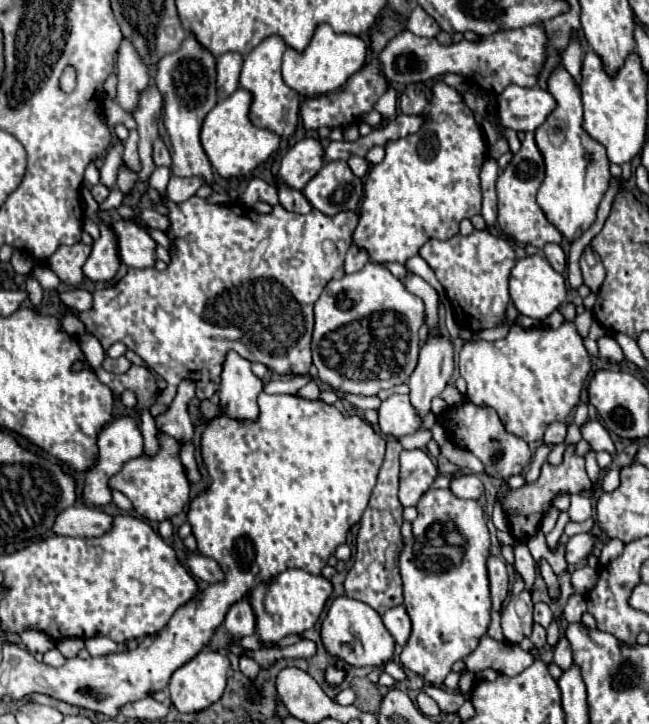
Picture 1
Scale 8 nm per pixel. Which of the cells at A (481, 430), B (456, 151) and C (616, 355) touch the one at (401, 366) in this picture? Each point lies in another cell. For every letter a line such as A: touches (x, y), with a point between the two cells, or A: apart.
A: apart
B: touches (376, 263)
C: apart

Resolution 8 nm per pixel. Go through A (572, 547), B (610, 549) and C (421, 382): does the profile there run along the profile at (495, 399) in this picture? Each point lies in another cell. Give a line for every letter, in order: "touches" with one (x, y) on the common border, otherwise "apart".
A: apart
B: apart
C: touches (455, 362)

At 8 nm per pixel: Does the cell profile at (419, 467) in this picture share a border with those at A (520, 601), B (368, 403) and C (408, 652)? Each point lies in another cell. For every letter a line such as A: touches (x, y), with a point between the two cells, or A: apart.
A: apart
B: apart
C: touches (421, 497)

